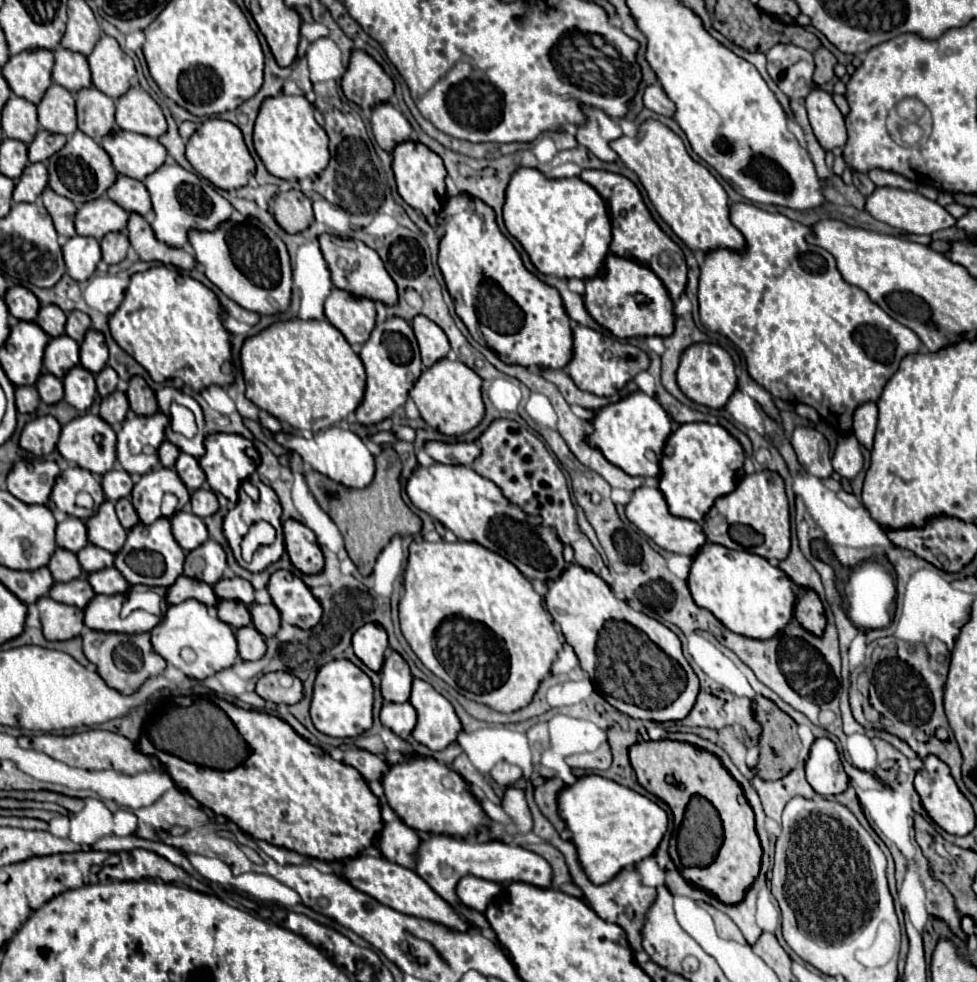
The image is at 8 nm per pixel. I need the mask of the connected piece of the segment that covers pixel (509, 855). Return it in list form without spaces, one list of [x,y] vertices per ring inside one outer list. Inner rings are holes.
[[[431,836],[429,840],[423,840],[417,848],[417,860],[415,860],[415,872],[445,900],[449,902],[452,908],[462,916],[467,922],[475,926],[479,926],[481,930],[489,928],[489,922],[485,920],[483,913],[479,913],[473,909],[464,906],[455,894],[455,886],[459,882],[461,876],[465,874],[473,874],[491,882],[499,882],[499,884],[507,884],[507,882],[527,882],[527,884],[535,884],[539,888],[547,888],[551,886],[551,878],[553,878],[553,870],[547,864],[545,858],[541,858],[539,854],[525,850],[523,846],[517,844],[505,844],[505,842],[461,842],[449,836]]]

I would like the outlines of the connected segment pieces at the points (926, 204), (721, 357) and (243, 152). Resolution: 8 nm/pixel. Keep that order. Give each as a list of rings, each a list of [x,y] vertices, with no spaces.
[[[877,188],[869,198],[867,198],[867,212],[881,220],[887,222],[893,228],[899,228],[903,232],[909,234],[933,234],[937,230],[943,228],[951,228],[955,226],[955,218],[937,202],[927,200],[925,196],[921,196],[919,192],[905,192],[905,190],[897,190],[897,188]]]
[[[693,344],[681,356],[681,364],[679,364],[679,370],[677,370],[677,384],[679,384],[681,392],[687,398],[691,398],[693,402],[719,410],[727,404],[727,400],[731,398],[731,394],[737,388],[735,364],[733,364],[731,356],[721,346]]]
[[[211,118],[195,130],[195,134],[187,142],[187,160],[191,162],[197,174],[201,174],[221,190],[243,188],[255,174],[255,162],[243,142],[241,130],[235,124],[219,118]]]

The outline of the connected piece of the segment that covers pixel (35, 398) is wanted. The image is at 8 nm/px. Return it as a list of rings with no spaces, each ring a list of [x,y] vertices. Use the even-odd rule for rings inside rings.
[[[17,386],[15,388],[15,406],[21,414],[33,414],[39,404],[39,394],[35,386]]]

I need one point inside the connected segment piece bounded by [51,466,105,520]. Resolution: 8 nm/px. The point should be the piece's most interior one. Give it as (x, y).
(73, 480)

